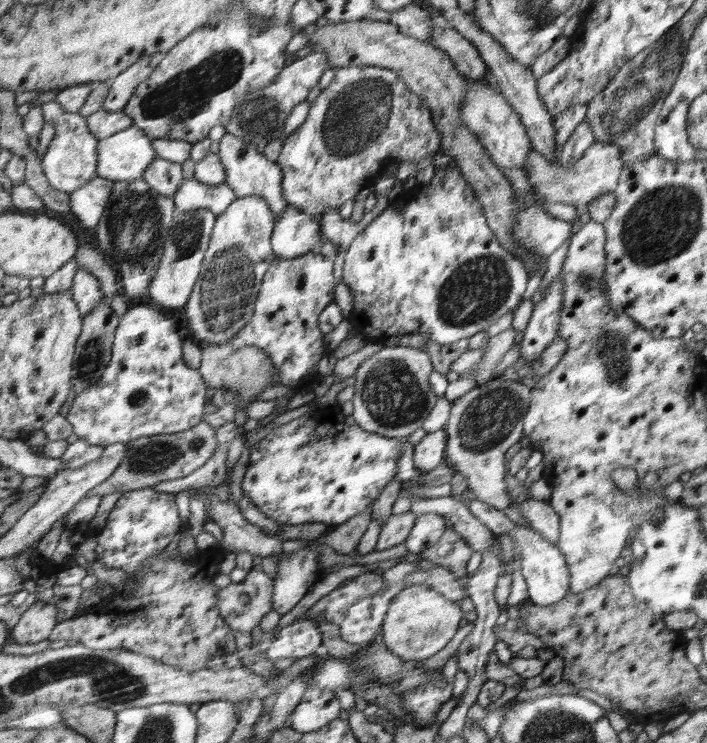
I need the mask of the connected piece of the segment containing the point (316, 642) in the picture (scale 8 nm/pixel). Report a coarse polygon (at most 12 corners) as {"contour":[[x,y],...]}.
{"contour":[[297,619],[278,631],[266,656],[301,659],[322,649],[320,626]]}

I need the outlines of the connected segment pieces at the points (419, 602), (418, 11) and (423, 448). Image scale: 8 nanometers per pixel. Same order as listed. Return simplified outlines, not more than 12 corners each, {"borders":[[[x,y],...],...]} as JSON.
{"borders":[[[426,584],[407,586],[383,643],[422,662],[450,642],[462,612]],[[418,1],[392,13],[405,36],[430,42],[430,13]],[[444,428],[428,432],[414,448],[418,471],[428,473],[445,461]]]}

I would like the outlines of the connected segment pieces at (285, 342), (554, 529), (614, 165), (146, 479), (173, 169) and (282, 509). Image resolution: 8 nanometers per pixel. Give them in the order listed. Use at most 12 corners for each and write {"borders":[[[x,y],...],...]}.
{"borders":[[[318,249],[274,260],[229,346],[257,346],[296,390],[334,302]],[[529,498],[513,505],[548,541],[558,541],[559,517],[548,501]],[[597,141],[562,168],[532,150],[522,168],[544,201],[580,213],[614,192],[621,148]],[[205,420],[127,442],[116,472],[84,498],[192,474],[215,453]],[[157,157],[143,179],[155,194],[173,197],[182,165]],[[316,406],[253,441],[264,516],[338,526],[396,479],[402,439]]]}

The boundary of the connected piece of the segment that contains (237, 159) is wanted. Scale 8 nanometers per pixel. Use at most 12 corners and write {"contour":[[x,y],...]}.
{"contour":[[226,133],[218,154],[238,199],[264,196],[275,224],[284,173],[257,144]]}

